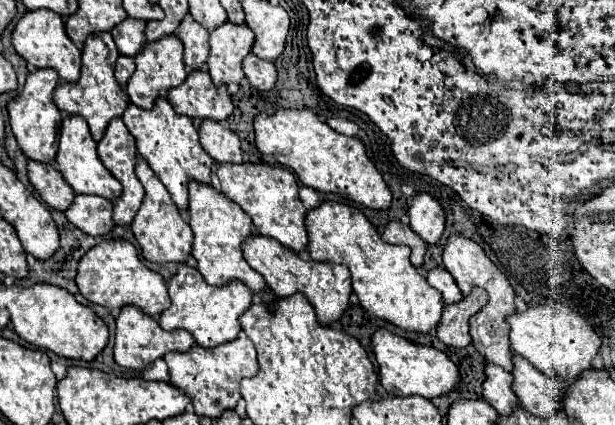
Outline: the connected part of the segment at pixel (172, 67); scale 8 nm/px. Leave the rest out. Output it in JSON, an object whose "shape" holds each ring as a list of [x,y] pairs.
{"shape":[[[168,34],[158,42],[146,42],[144,48],[134,56],[136,70],[128,80],[128,96],[140,108],[152,108],[154,100],[162,96],[168,88],[178,86],[186,80],[186,66],[182,60],[182,42],[178,42],[176,34]]]}

